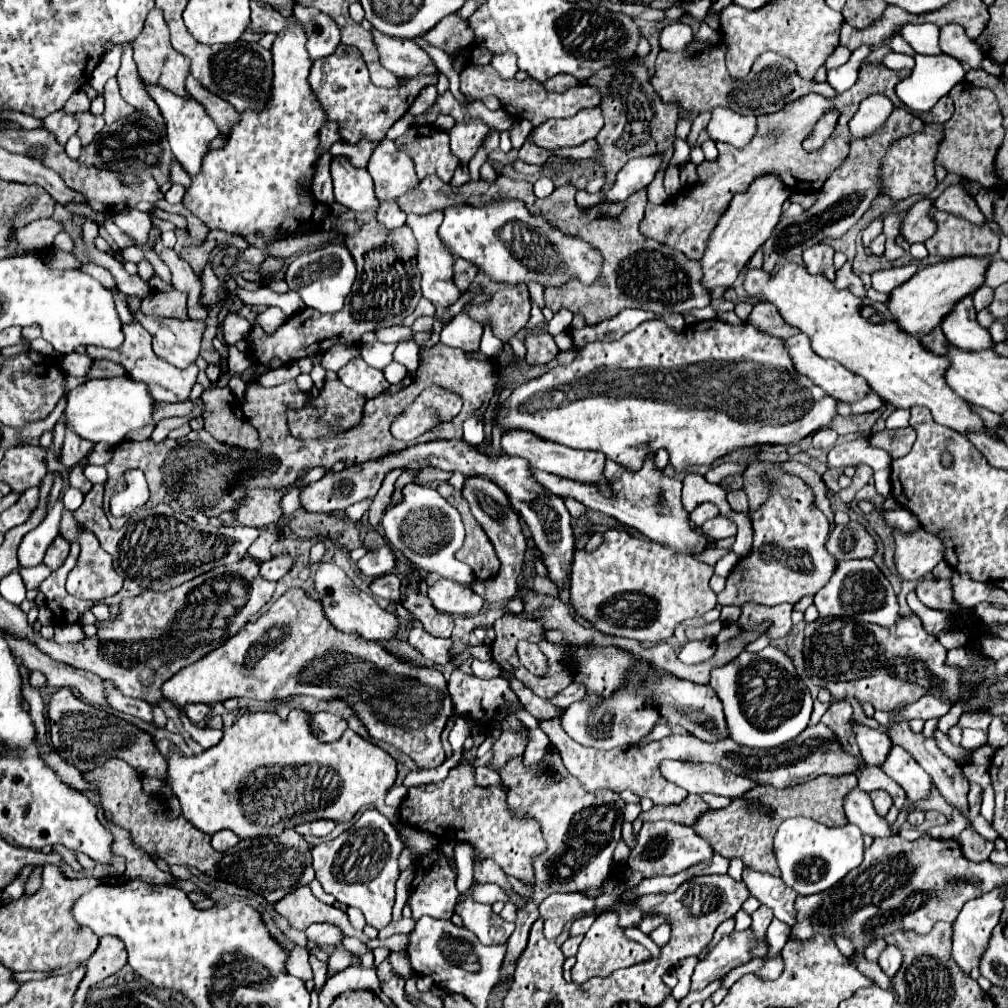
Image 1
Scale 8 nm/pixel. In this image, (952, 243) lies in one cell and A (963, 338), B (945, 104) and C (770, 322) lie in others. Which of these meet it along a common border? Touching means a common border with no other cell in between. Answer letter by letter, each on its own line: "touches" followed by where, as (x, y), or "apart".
A: apart
B: apart
C: apart

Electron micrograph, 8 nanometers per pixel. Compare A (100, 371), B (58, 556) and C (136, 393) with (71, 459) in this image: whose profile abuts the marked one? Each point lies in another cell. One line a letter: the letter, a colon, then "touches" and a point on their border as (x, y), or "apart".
A: apart
B: apart
C: touches (80, 436)

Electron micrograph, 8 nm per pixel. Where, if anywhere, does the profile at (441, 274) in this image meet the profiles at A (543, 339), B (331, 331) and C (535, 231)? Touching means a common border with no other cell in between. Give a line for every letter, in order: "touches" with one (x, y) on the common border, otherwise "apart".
A: apart
B: touches (414, 238)
C: touches (442, 239)

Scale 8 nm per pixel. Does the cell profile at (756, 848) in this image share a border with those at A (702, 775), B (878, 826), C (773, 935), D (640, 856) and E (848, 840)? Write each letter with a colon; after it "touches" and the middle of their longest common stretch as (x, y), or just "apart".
A: touches (745, 794)
B: touches (843, 804)
C: apart
D: touches (703, 838)
E: touches (788, 819)

